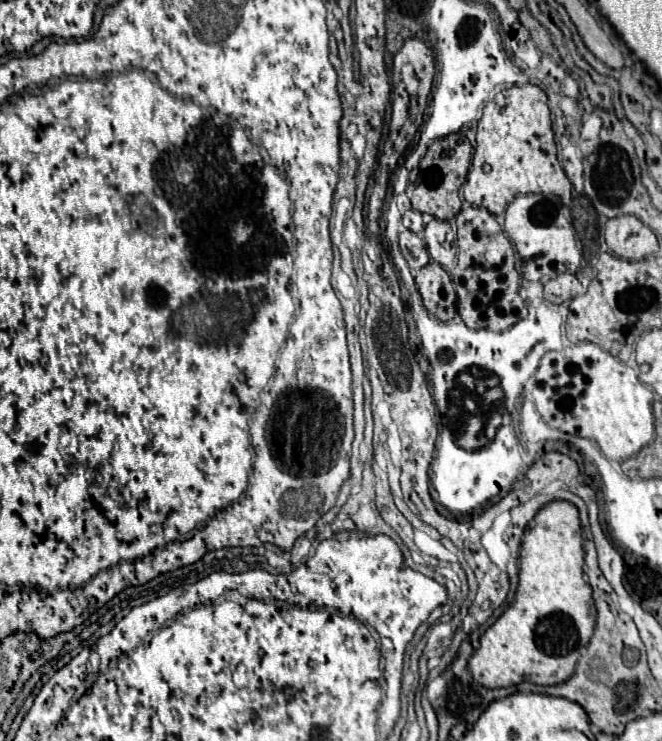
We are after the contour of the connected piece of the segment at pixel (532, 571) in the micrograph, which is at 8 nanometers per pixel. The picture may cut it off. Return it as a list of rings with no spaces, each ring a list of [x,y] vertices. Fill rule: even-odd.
[[[553,500],[535,514],[525,532],[527,534],[523,538],[519,556],[517,596],[513,604],[499,616],[499,620],[481,636],[481,646],[469,658],[469,670],[475,682],[487,688],[507,688],[523,680],[541,686],[555,686],[569,680],[581,650],[589,644],[595,630],[597,610],[591,596],[591,586],[583,580],[585,552],[577,506],[567,500]]]

